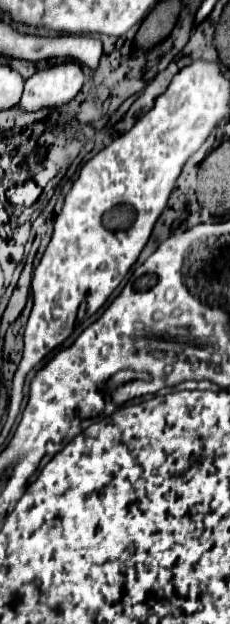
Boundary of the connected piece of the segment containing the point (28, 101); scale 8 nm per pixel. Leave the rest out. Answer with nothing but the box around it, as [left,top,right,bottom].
[21,63,83,111]

